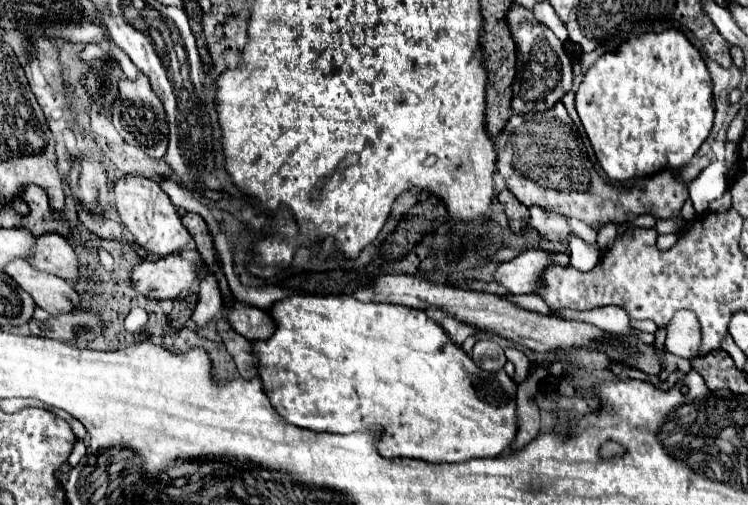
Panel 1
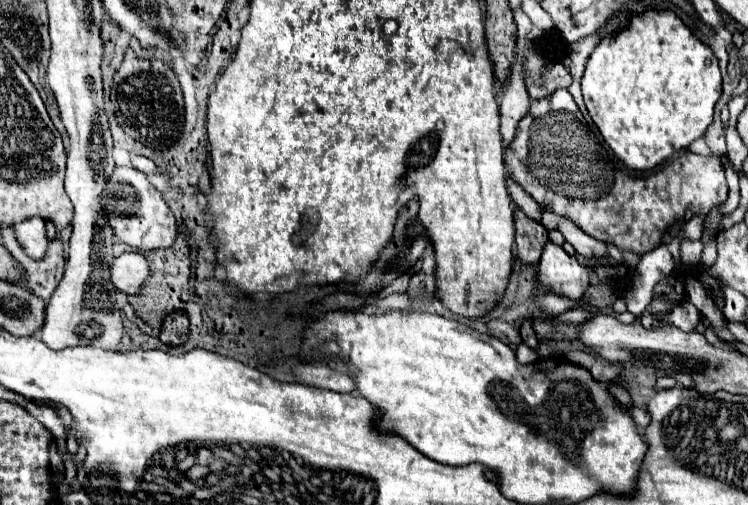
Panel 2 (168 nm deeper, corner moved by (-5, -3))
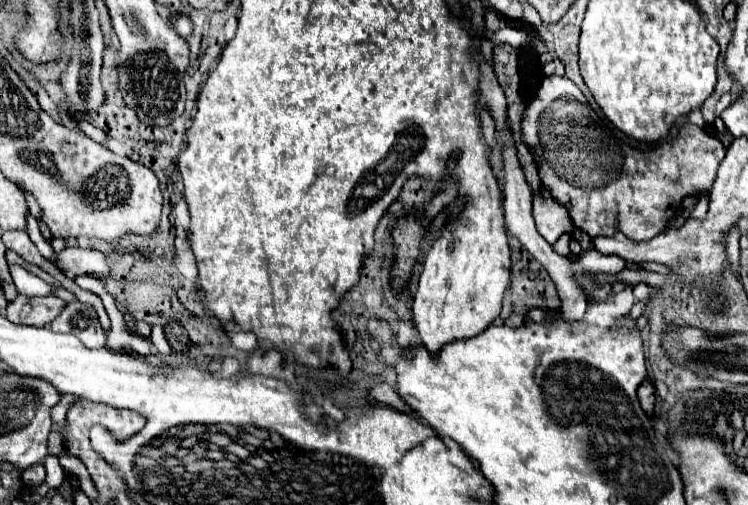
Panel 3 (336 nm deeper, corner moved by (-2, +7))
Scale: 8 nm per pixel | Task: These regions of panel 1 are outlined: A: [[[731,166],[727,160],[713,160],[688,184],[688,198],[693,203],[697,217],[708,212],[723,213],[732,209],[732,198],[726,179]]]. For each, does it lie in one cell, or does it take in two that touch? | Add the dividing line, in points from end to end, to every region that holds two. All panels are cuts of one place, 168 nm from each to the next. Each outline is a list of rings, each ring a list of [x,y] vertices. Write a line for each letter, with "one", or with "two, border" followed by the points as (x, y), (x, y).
A: two, border (728, 191), (708, 205), (710, 211)

